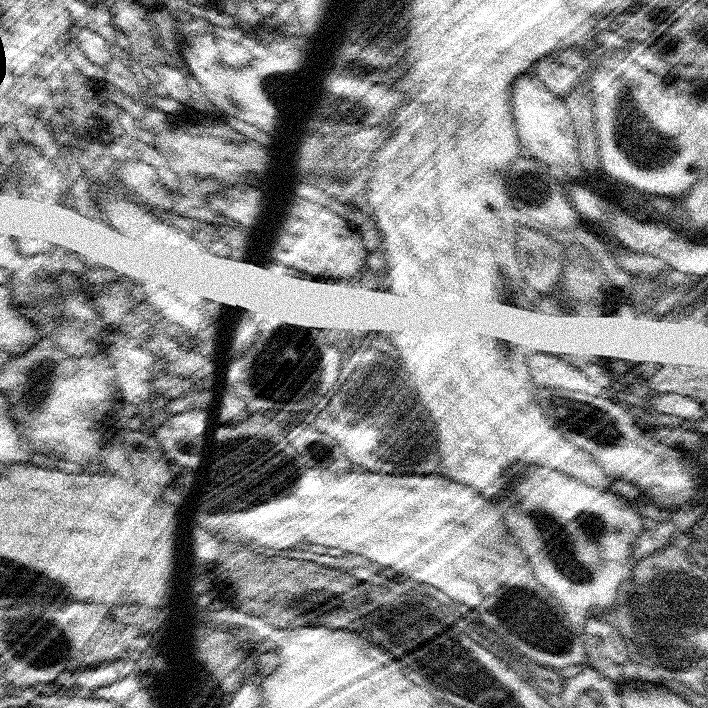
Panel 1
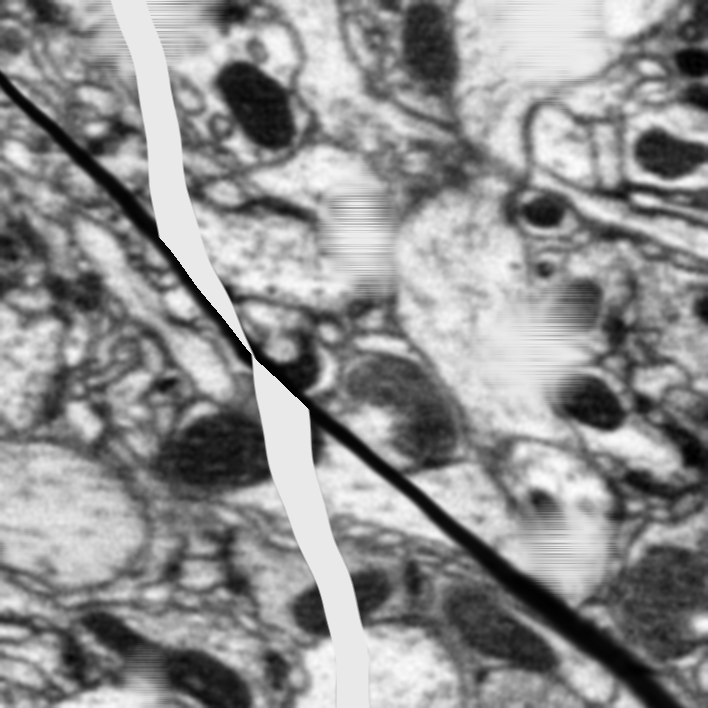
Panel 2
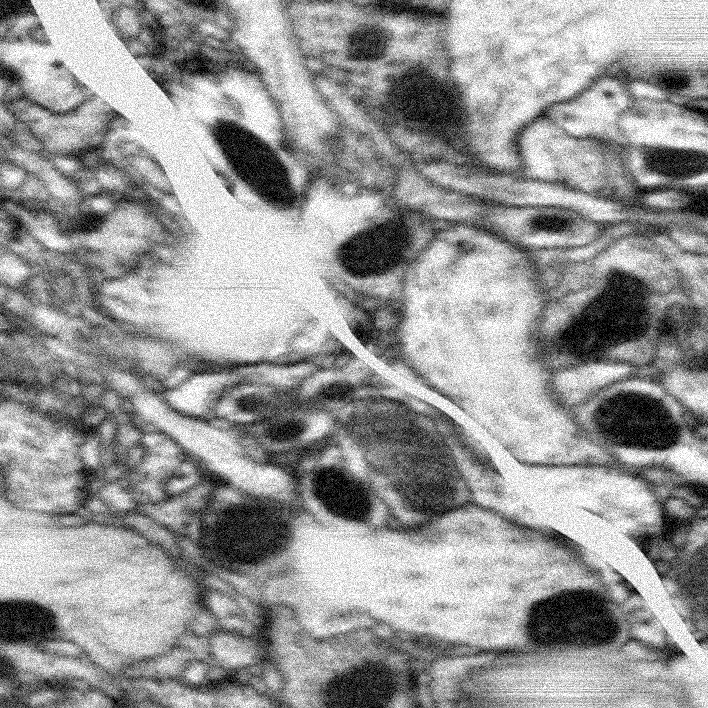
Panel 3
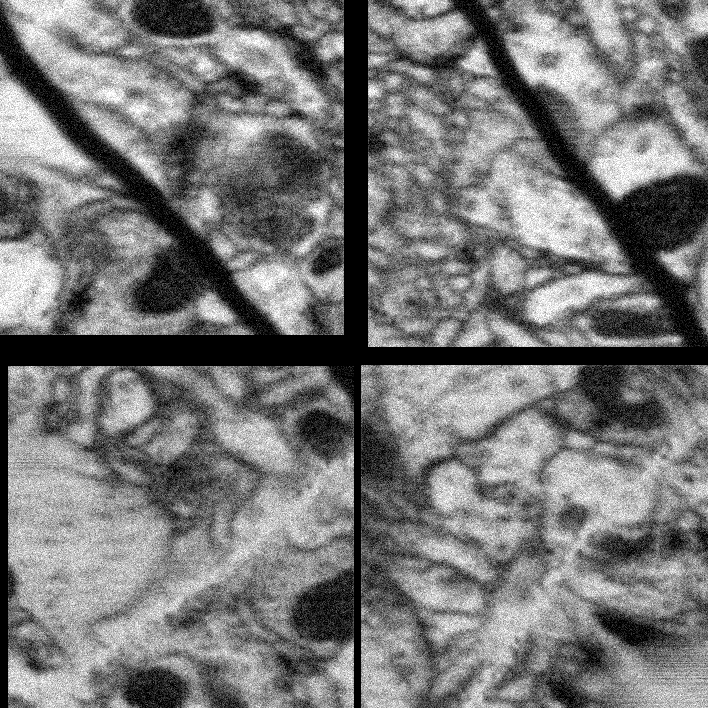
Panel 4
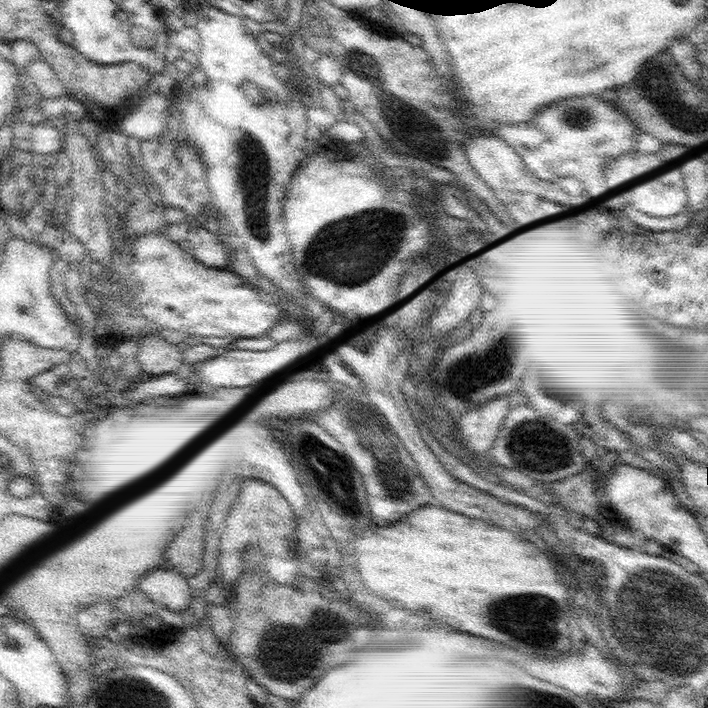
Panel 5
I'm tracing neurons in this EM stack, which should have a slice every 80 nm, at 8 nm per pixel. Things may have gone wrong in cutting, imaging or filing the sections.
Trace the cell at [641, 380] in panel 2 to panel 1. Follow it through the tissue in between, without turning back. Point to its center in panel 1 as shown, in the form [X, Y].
[686, 406]

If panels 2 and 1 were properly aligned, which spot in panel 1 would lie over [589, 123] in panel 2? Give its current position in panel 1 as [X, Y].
[564, 97]

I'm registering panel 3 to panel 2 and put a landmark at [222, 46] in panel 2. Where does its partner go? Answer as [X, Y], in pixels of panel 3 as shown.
[203, 101]

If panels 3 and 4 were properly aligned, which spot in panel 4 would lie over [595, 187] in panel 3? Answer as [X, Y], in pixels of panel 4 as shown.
[499, 546]

